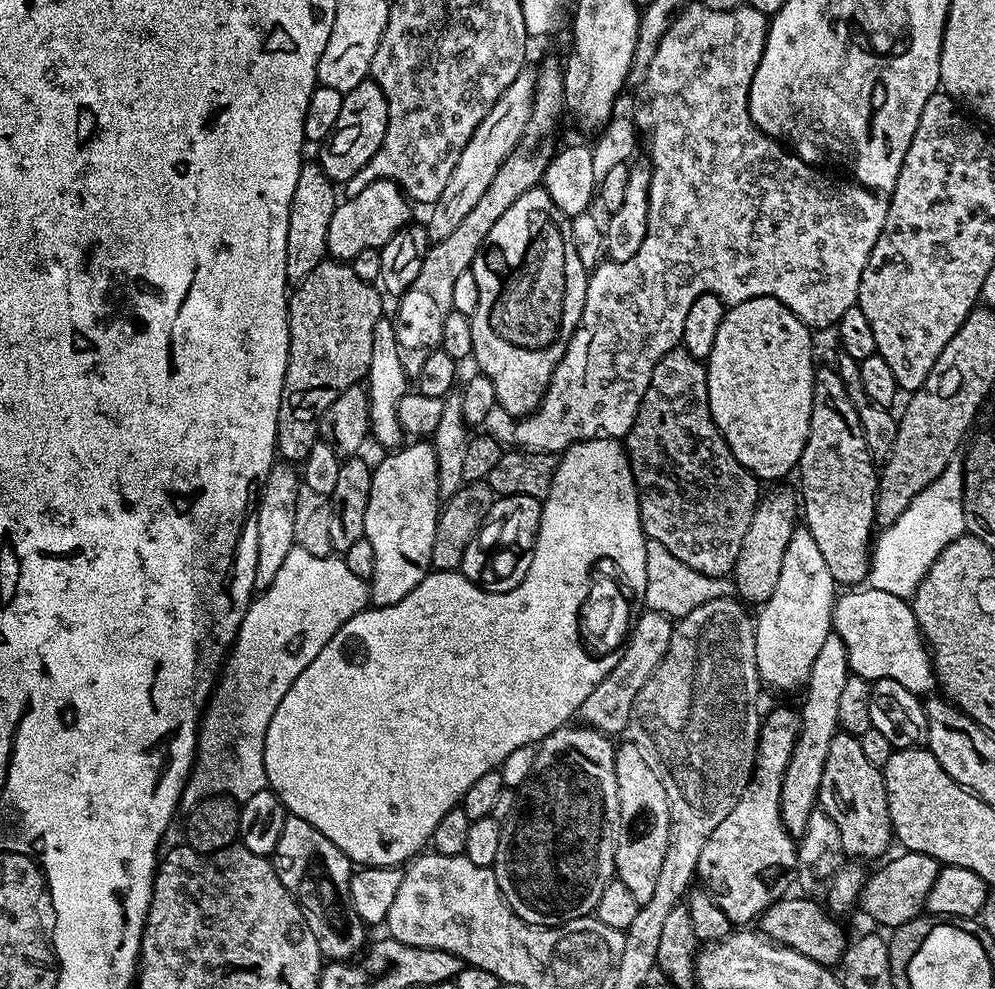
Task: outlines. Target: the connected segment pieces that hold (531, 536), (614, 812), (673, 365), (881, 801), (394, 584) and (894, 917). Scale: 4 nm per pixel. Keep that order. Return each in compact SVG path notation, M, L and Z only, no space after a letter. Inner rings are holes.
M526 494L497 498L494 506L490 506L490 514L486 514L484 525L470 546L466 546L466 554L462 554L458 571L487 592L514 590L514 586L526 578L526 570L530 570L532 551L536 549L541 507L541 501L537 497Z
M565 726L554 730L545 740L539 741L534 758L534 770L530 774L528 781L518 790L516 798L516 809L507 820L503 821L500 833L502 842L498 842L498 858L494 865L496 881L506 898L506 902L522 918L531 924L538 926L550 926L559 928L562 924L569 924L572 920L577 920L583 916L591 916L598 906L598 898L602 898L602 890L613 880L616 874L616 863L614 854L616 853L616 826L620 823L620 811L618 810L618 784L614 774L614 762L616 761L616 748L611 744L609 737L603 732L596 731L595 728L579 726L572 728Z
M683 346L670 349L660 359L658 366L654 366L650 386L646 390L646 394L642 394L642 402L636 411L632 428L627 434L626 451L628 465L636 483L636 497L640 500L640 526L644 530L645 537L654 542L660 542L674 558L678 558L680 562L685 563L691 570L696 570L698 574L727 577L736 564L738 550L742 550L742 538L746 538L746 530L750 530L750 518L754 518L754 510L760 502L762 484L753 472L740 465L738 458L734 458L726 438L720 432L720 427L714 422L708 401L708 369L705 361L691 356Z
M837 731L836 736L830 738L830 754L826 754L826 766L822 770L818 808L828 815L834 826L838 826L844 855L853 861L879 861L888 843L893 843L884 774L866 759L866 754L862 754L859 736Z
M408 442L399 450L392 450L379 465L372 469L370 503L366 506L366 526L364 538L373 547L373 572L370 579L370 600L377 608L394 606L426 578L432 568L434 550L434 530L436 519L440 517L442 497L438 478L440 477L440 457L436 454L436 445L431 442Z
M905 851L900 855L904 856L894 857L889 864L881 863L881 868L865 879L864 889L860 891L858 901L859 907L864 907L864 912L870 919L885 924L885 929L888 930L910 922L925 911L930 888L934 886L942 867L939 860L926 854Z

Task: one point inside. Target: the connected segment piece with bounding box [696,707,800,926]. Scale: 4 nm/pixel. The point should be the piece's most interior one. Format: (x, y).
(748, 863)

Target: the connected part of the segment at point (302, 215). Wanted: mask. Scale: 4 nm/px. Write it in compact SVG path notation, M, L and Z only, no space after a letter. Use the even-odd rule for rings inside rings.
M301 163L298 186L294 186L294 198L290 202L290 218L286 234L286 274L289 281L299 282L328 256L328 231L330 218L338 203L338 188L320 169L319 163Z

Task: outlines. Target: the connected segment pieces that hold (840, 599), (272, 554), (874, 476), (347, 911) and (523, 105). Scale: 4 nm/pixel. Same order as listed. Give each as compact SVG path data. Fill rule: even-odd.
M860 586L855 590L848 590L843 594L835 597L835 604L832 612L832 632L838 638L842 638L842 642L846 646L846 654L848 655L848 666L853 676L861 676L866 681L875 682L877 680L893 680L899 682L902 686L906 686L906 690L917 694L928 694L937 687L938 681L936 678L936 669L932 666L932 657L928 651L928 645L924 639L923 634L920 632L920 627L916 621L915 614L912 613L911 603L905 597L899 596L898 594L886 594L886 590L878 590L871 586Z
M288 462L273 463L270 474L264 479L258 492L258 503L254 508L254 520L256 516L256 573L253 574L252 580L250 579L251 587L256 590L268 588L270 582L274 582L274 578L278 578L278 570L282 570L282 562L286 562L286 554L290 554L290 550L297 547L298 544L296 522L298 501L302 496L302 480L297 469L295 472L292 468L295 467Z
M817 367L812 381L812 413L808 427L808 441L802 450L798 465L798 473L800 472L798 496L802 501L803 523L814 536L818 548L826 558L827 569L840 586L860 586L868 578L870 545L873 543L876 528L878 483L878 468L872 463L874 457L866 446L866 438L862 434L862 422L858 422L858 410L854 410L854 402L850 402L850 398L847 397L842 378L839 377L835 367Z
M288 814L284 817L282 838L278 838L271 862L276 867L282 886L286 886L288 893L300 903L310 930L314 930L318 938L321 957L329 961L351 961L359 957L366 948L366 925L352 908L350 882L354 865L348 856L342 854L342 850L338 850L338 846L334 846L334 842L330 842L322 830L310 826L310 822L302 818Z
M525 70L506 86L502 98L482 118L482 122L474 130L470 142L466 142L466 150L458 154L458 162L454 162L454 170L450 170L450 179L442 194L438 194L436 203L431 205L432 212L426 219L429 241L435 242L447 238L458 225L466 219L466 214L474 210L475 204L486 194L490 182L494 182L494 174L498 174L498 166L506 162L506 158L520 147L520 140L524 136L526 126L530 122L530 110L534 102L534 90L536 89L536 72Z

